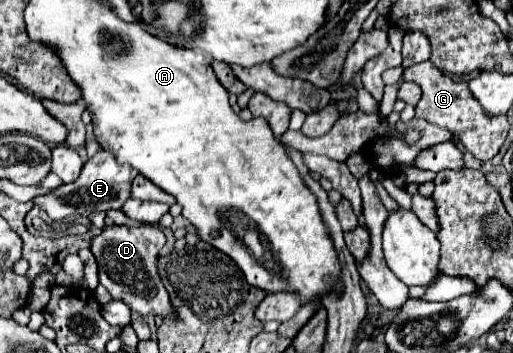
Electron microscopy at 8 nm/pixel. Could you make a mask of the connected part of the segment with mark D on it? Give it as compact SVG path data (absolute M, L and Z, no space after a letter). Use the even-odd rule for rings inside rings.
M106 225L98 237L94 237L90 251L94 253L98 261L98 271L100 271L100 285L108 289L108 293L114 299L128 301L130 309L140 313L140 315L154 315L162 319L176 319L172 301L168 297L168 291L164 289L158 269L156 269L156 259L160 249L164 247L166 237L160 229L154 225L148 227L124 227L124 225Z

